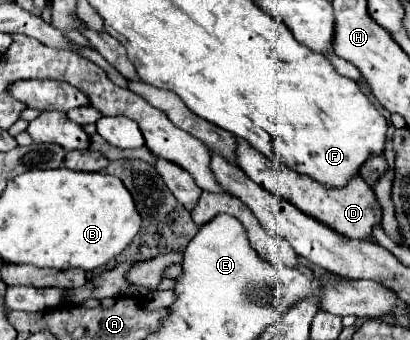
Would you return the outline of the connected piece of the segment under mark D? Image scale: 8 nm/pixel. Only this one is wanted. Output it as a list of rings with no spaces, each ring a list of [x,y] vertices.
[[[237,139],[237,147],[235,147],[235,157],[239,167],[261,187],[269,189],[271,193],[287,199],[289,203],[293,203],[295,207],[299,207],[303,213],[319,219],[321,223],[333,227],[335,231],[353,237],[353,239],[367,239],[371,235],[371,227],[375,223],[381,221],[381,207],[375,199],[373,189],[365,183],[365,179],[357,173],[353,175],[345,187],[327,187],[321,185],[319,181],[311,179],[309,175],[301,175],[295,173],[293,169],[287,169],[285,165],[279,165],[275,161],[271,161],[267,155],[255,151],[247,141]]]

